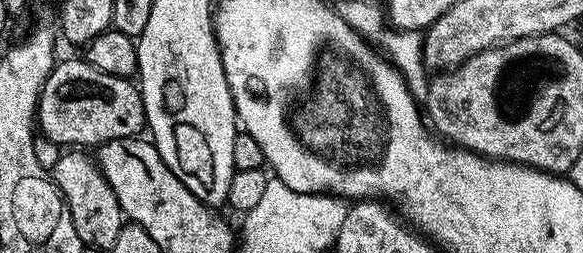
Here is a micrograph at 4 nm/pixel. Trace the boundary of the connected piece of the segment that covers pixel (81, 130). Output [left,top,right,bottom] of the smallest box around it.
[36,56,147,148]

